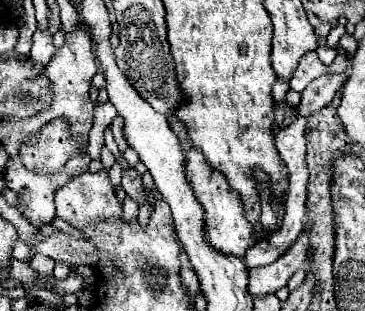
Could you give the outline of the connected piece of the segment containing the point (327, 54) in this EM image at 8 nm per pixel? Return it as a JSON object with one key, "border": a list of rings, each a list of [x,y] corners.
{"border":[[[319,44],[316,48],[316,53],[318,54],[321,62],[326,66],[330,66],[337,55],[337,51],[335,49],[329,47],[328,45]]]}

